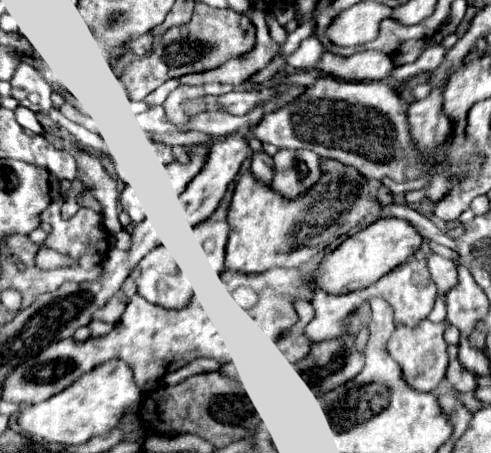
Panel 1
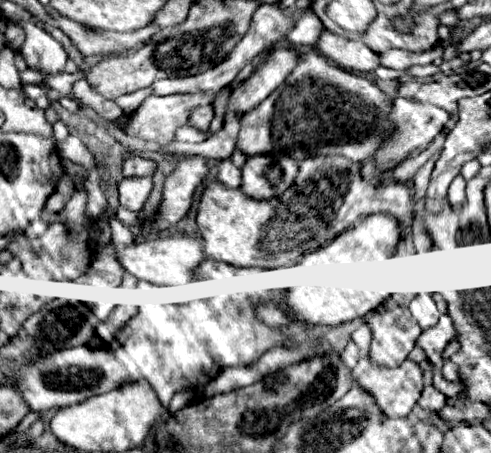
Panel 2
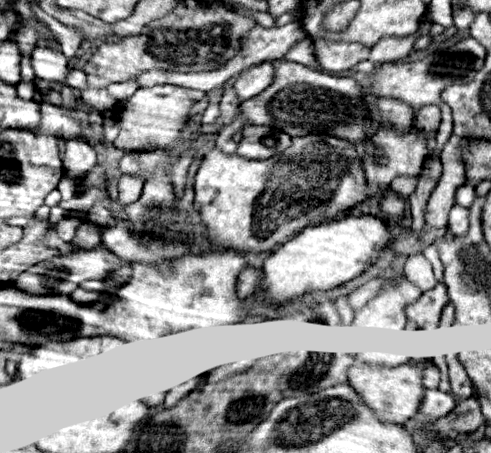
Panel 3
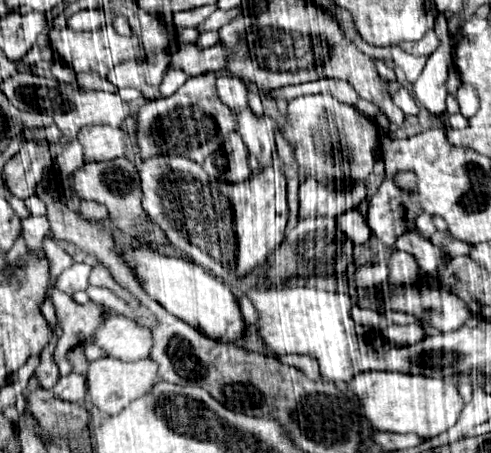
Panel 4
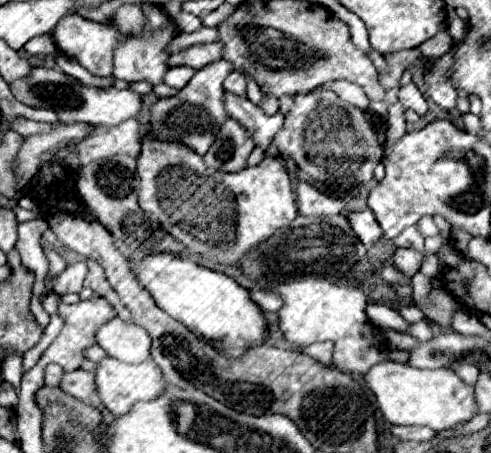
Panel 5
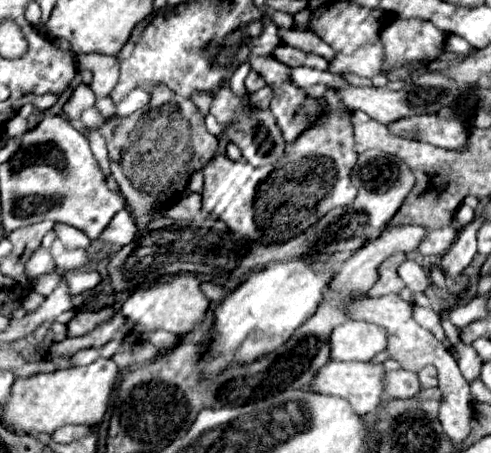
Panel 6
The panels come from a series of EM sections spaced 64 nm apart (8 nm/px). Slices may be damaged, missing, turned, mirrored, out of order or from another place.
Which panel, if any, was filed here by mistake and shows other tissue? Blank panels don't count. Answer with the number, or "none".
none

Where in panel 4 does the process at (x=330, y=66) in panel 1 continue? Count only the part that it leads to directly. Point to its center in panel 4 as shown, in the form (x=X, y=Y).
(x=145, y=76)

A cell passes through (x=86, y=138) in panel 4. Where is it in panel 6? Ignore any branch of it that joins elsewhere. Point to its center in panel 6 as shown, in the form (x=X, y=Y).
(x=447, y=177)

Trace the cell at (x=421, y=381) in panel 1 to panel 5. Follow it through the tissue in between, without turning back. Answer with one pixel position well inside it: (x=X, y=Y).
(x=119, y=385)

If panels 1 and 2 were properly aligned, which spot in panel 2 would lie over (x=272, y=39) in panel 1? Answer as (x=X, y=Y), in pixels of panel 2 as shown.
(x=272, y=13)

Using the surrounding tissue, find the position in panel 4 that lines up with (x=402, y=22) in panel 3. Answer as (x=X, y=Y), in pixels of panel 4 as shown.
(x=77, y=51)

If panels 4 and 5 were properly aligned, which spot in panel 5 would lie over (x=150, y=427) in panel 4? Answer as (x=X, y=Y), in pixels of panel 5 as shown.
(x=150, y=429)

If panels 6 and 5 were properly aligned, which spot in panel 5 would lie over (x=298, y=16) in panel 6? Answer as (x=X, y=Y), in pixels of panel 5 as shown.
(x=188, y=17)

